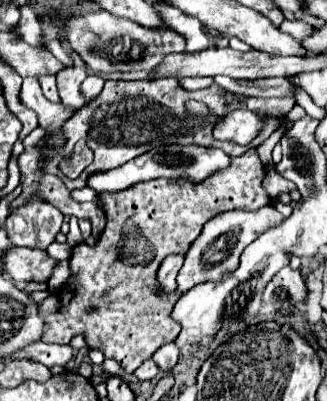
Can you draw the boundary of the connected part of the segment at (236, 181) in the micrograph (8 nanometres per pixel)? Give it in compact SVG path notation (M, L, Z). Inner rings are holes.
M249 149L249 175L233 175L233 179L205 179L199 185L183 183L183 181L169 181L169 179L155 179L147 183L137 183L125 191L117 193L99 193L99 201L103 203L103 211L107 215L107 225L97 239L95 245L75 245L71 249L69 267L71 275L67 285L59 289L61 307L53 315L45 315L45 333L41 341L45 343L69 343L71 337L83 335L89 349L103 351L105 357L115 359L123 371L133 373L145 359L149 359L165 341L173 341L181 327L173 321L171 309L179 297L179 293L165 295L159 289L155 279L155 271L167 255L185 255L189 245L197 239L203 225L229 209L245 209L255 211L271 203L269 195L265 193L261 181L265 177L265 165L259 161L255 149Z

